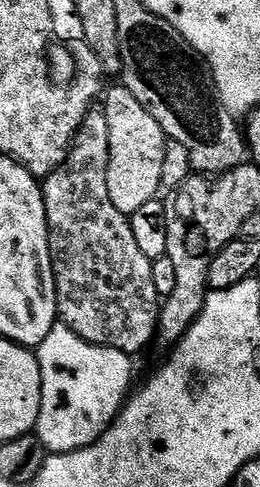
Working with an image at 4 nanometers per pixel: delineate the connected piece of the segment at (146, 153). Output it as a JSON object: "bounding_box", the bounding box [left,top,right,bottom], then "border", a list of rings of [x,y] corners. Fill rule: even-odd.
{"bounding_box":[102,87,166,217],"border":[[[110,87],[102,95],[106,125],[110,125],[110,165],[106,185],[110,185],[110,201],[114,201],[114,209],[130,217],[141,205],[146,205],[146,201],[161,194],[162,153],[166,136],[162,125],[158,125],[158,121],[146,113],[146,108],[128,87]]]}

